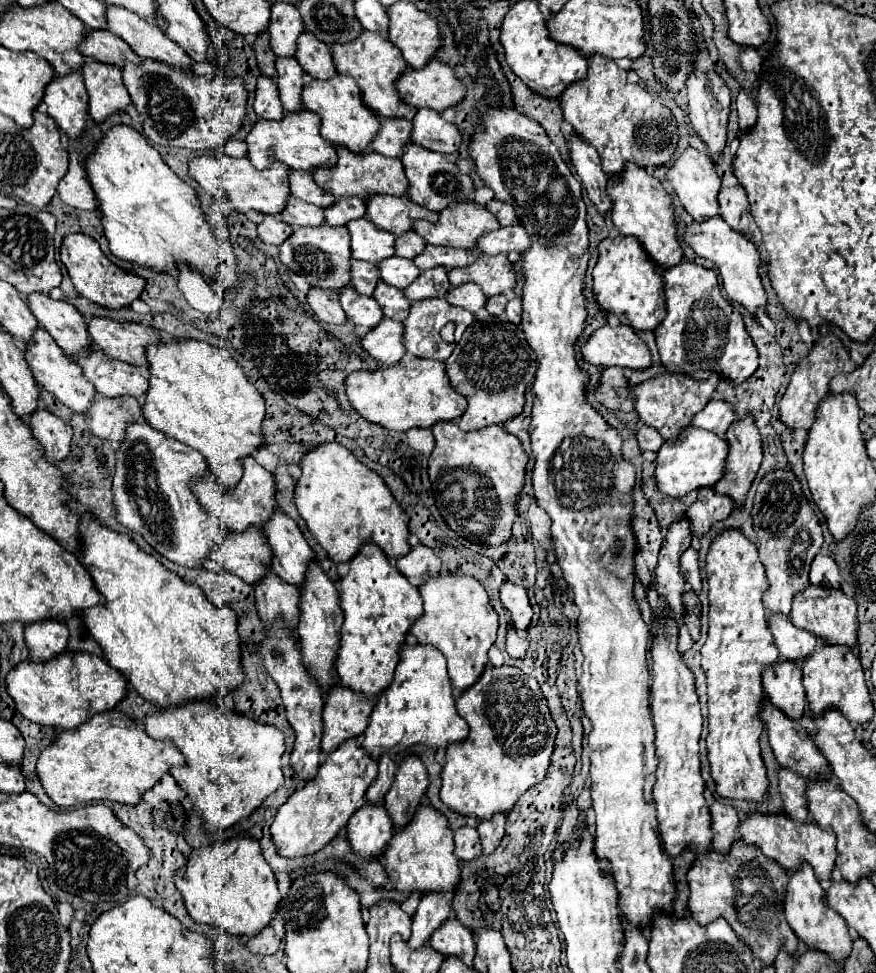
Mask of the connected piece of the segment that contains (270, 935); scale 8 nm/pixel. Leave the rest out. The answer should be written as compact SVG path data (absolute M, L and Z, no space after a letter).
M271 926L263 928L257 936L253 938L245 938L245 946L253 952L253 954L275 954L279 950L279 942L281 938L277 938L277 934L273 932Z

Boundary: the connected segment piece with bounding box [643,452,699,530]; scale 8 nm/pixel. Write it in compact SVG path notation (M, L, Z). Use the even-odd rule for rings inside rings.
M653 452L643 454L643 492L649 500L649 504L653 506L657 520L659 520L659 526L663 530L667 530L675 520L683 520L687 508L699 496L697 492L691 492L685 498L663 496L663 492L659 492L659 488L655 484L655 454Z

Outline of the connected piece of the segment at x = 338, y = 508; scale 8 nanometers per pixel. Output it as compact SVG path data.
M323 444L315 448L313 452L307 454L307 458L301 462L303 476L297 482L295 488L295 504L301 514L301 518L307 522L311 534L317 538L317 542L325 548L327 556L339 564L339 562L349 562L355 558L359 548L367 542L377 544L387 558L399 558L405 556L411 546L409 546L409 516L401 510L397 500L393 498L391 490L385 486L383 478L361 464L345 446L341 444Z

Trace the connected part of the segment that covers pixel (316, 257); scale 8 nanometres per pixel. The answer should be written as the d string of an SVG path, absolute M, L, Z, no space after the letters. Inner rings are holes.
M329 224L317 228L295 228L295 232L279 246L279 260L295 274L303 276L309 284L323 290L341 292L351 284L351 234L347 228L331 228Z

